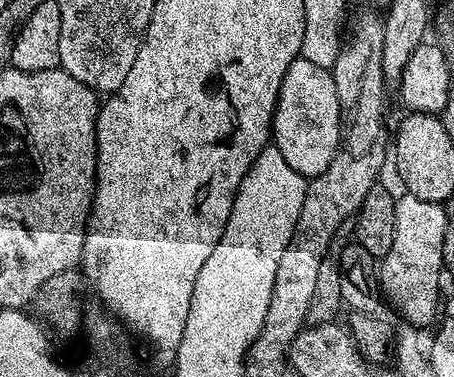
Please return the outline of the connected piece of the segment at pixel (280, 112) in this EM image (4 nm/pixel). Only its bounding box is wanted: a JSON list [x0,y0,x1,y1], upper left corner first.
[272,56,342,178]

